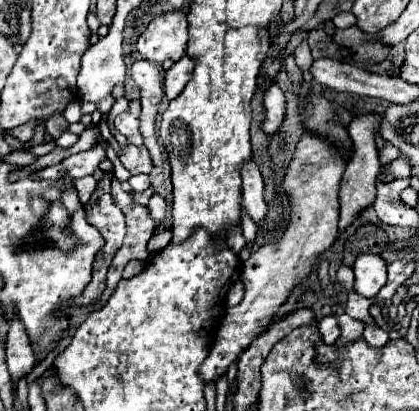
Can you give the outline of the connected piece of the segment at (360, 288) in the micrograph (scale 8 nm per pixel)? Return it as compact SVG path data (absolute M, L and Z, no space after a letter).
M379 255L357 257L357 261L353 265L353 271L355 271L353 289L359 295L369 297L369 299L373 299L387 281L387 263Z

